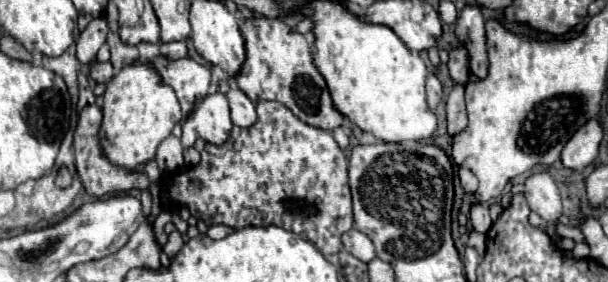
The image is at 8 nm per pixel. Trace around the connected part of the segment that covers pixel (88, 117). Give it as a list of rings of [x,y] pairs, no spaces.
[[[96,104],[84,106],[84,110],[80,112],[78,118],[78,126],[74,130],[74,154],[76,154],[76,170],[80,174],[80,180],[86,188],[86,192],[90,196],[108,196],[114,192],[122,192],[122,190],[130,190],[130,188],[140,188],[140,190],[148,190],[148,176],[146,174],[138,174],[138,172],[130,172],[124,168],[118,168],[114,164],[108,162],[108,158],[102,152],[100,140],[98,140],[98,130],[100,130],[100,122],[102,122],[102,110]]]

